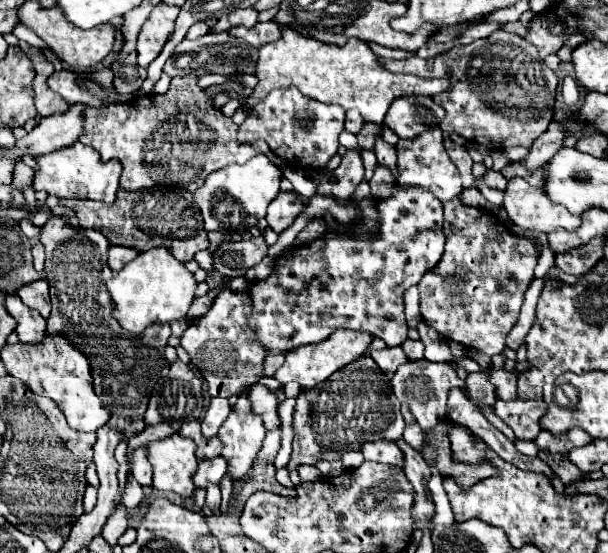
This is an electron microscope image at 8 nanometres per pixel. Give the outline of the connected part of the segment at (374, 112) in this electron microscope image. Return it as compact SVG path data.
M281 27L279 41L263 45L259 49L255 77L259 79L259 83L243 103L247 107L247 113L251 113L253 105L263 101L265 95L269 95L269 91L285 89L293 85L309 99L327 105L339 105L345 111L357 109L363 115L365 123L375 123L375 125L383 125L389 105L399 97L405 97L409 93L433 97L449 89L449 83L443 79L421 79L411 75L393 75L385 71L379 65L375 53L361 39L349 39L343 47L337 47L303 37L301 33L289 27Z

